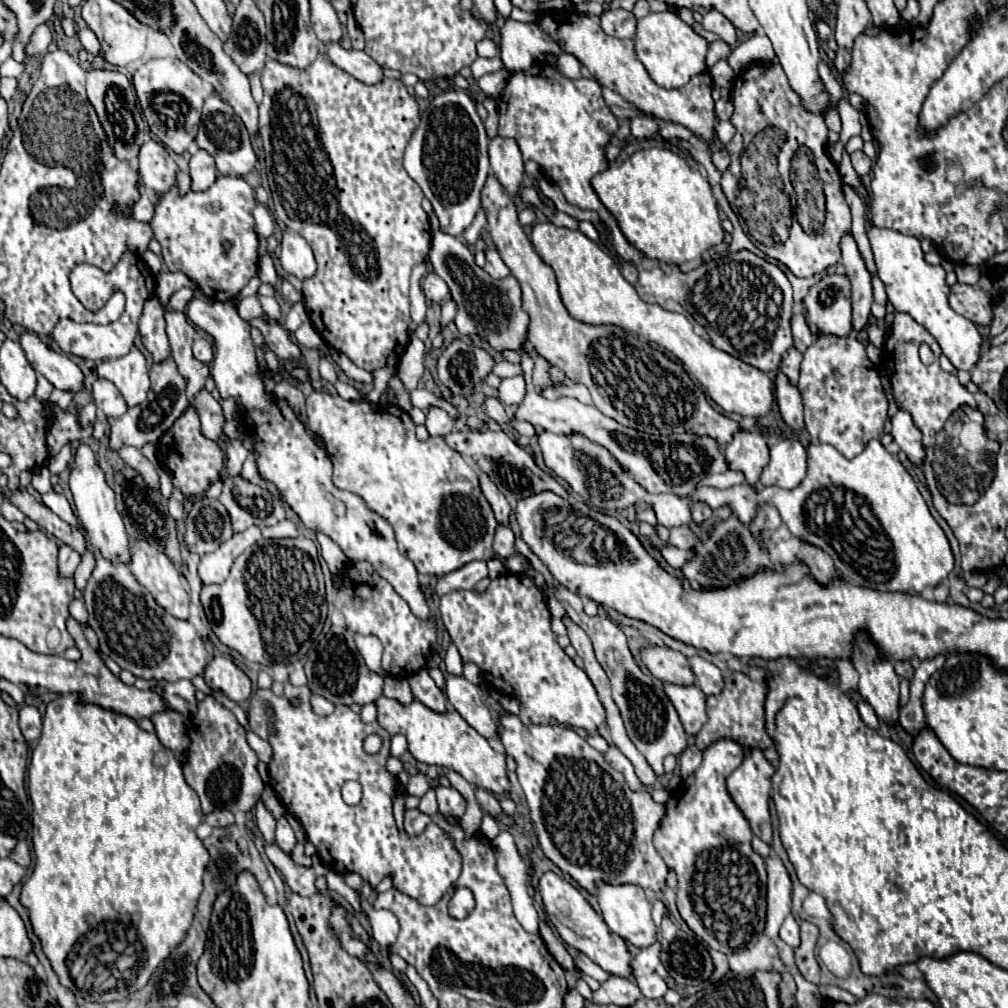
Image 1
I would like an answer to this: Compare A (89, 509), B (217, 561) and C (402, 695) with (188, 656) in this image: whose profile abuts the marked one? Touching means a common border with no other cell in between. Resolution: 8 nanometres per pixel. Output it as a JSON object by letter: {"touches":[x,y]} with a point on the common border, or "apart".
{"A":{"touches":[110,561]},"B":"apart","C":"apart"}

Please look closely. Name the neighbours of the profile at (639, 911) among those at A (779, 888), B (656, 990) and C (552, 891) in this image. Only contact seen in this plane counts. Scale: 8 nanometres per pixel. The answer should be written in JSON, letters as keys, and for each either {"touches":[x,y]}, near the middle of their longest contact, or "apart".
{"A":"apart","B":{"touches":[646,946]},"C":{"touches":[614,932]}}

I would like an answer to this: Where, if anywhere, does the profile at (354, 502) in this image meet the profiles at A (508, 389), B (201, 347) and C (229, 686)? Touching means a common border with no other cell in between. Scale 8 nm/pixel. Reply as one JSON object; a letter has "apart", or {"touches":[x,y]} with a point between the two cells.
{"A":"apart","B":{"touches":[214,349]},"C":"apart"}

